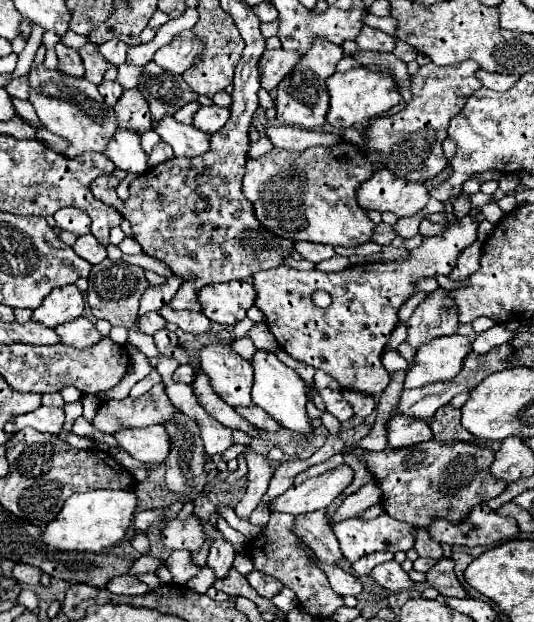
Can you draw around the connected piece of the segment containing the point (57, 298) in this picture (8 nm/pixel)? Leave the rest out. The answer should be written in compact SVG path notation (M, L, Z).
M76 285L56 287L50 295L46 295L44 303L32 311L32 321L54 329L62 323L74 321L82 315L84 309L84 295L78 291Z

